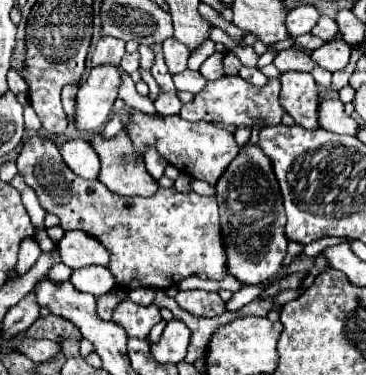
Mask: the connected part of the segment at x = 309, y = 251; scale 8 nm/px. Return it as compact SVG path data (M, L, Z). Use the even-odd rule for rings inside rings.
M323 237L306 245L303 253L304 255L308 255L309 257L316 257L327 247L334 246L345 240L346 239L344 238L338 237Z

